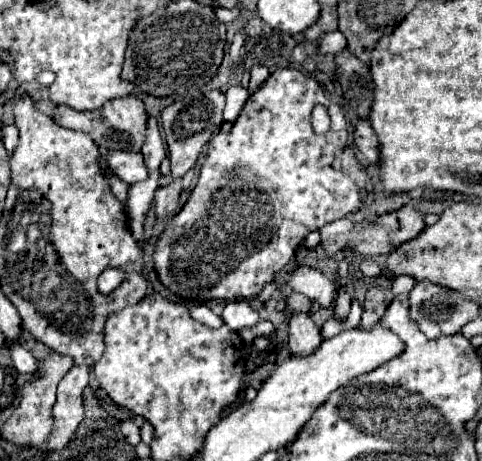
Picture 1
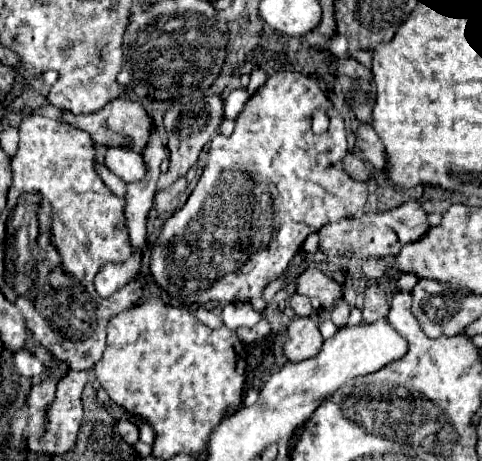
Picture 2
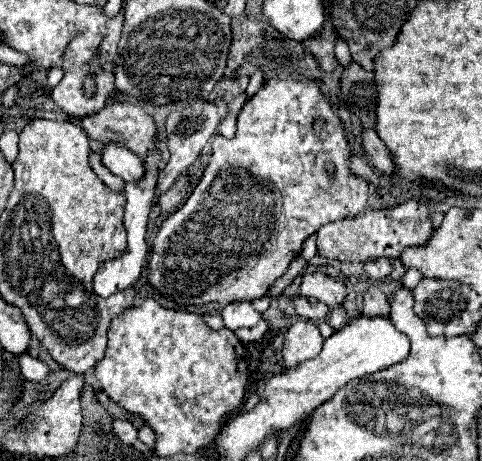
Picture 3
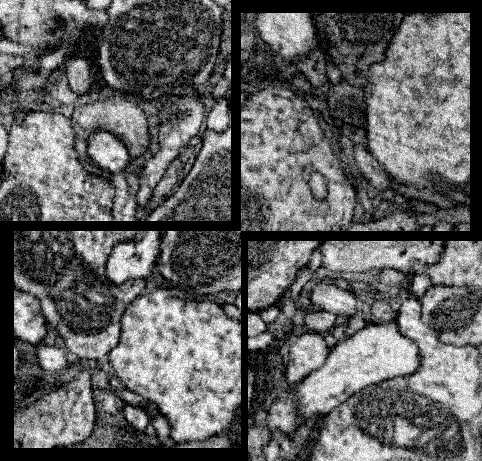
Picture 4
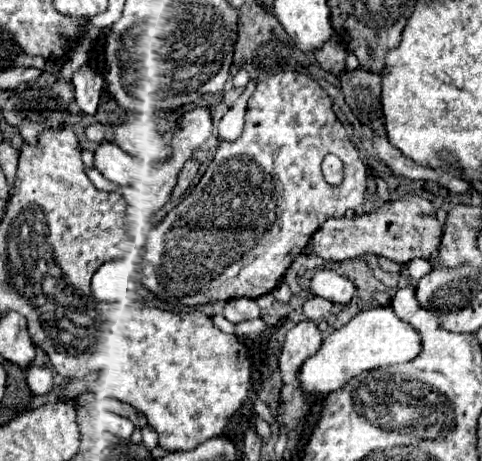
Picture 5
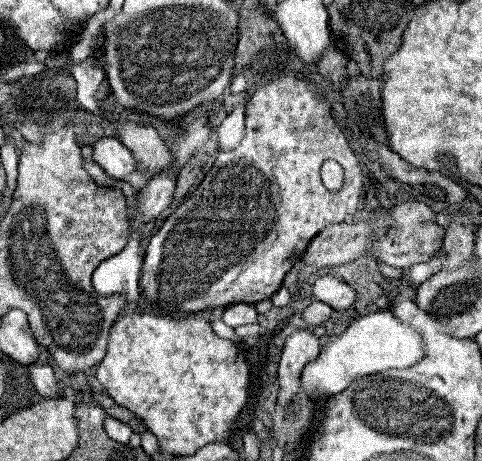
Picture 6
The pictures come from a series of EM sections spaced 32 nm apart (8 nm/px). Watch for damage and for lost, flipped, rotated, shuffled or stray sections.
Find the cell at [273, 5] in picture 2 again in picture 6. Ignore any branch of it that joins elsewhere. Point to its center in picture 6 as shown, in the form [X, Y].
[305, 22]

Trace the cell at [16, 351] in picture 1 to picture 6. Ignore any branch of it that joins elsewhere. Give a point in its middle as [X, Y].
[43, 377]

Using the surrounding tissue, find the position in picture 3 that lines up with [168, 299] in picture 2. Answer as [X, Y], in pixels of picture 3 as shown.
[168, 299]

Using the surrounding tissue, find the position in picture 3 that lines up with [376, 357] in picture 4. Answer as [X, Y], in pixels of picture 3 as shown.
[370, 347]

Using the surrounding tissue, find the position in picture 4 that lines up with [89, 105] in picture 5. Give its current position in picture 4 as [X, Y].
[79, 90]

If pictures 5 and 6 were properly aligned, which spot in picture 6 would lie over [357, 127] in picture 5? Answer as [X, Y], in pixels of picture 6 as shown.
[356, 132]

